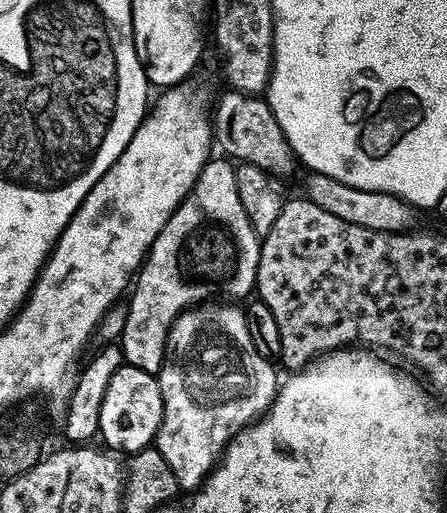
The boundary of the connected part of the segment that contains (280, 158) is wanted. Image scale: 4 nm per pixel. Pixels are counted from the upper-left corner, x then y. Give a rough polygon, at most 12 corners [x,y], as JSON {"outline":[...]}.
{"outline":[[226,91],[212,137],[227,158],[286,179],[294,149],[261,96]]}

